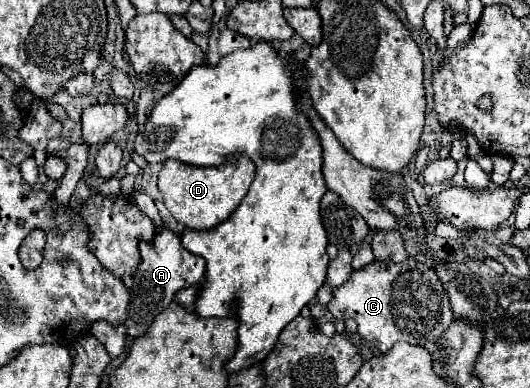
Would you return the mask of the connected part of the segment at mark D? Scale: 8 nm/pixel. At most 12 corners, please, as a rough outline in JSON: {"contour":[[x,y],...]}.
{"contour":[[249,158],[165,162],[159,190],[193,230],[227,220],[255,176]]}

